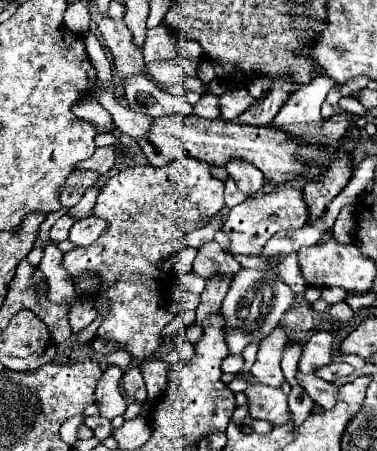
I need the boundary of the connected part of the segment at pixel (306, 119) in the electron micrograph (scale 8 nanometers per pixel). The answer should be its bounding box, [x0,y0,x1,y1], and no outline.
[275,72,337,126]

